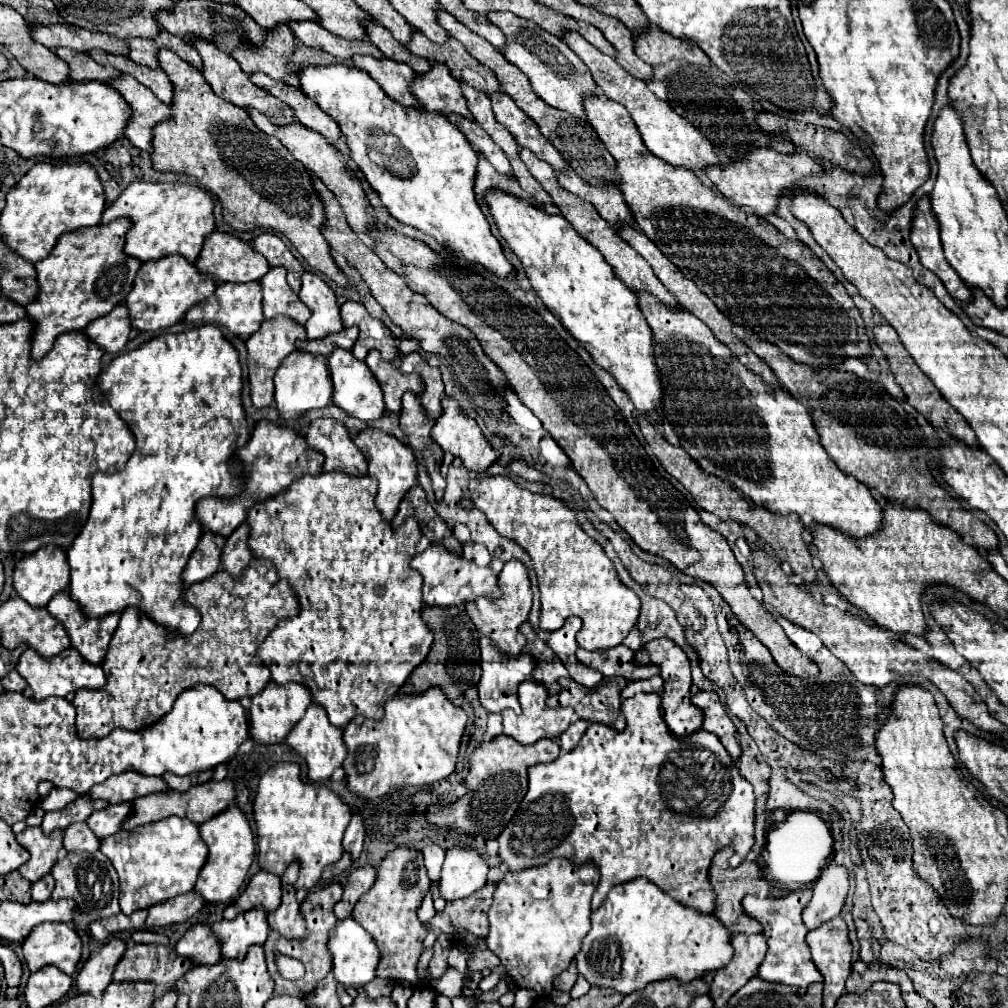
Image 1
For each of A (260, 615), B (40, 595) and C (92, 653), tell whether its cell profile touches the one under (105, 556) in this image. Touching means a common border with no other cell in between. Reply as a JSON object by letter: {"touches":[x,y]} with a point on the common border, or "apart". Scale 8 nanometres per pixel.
{"A":{"touches":[162,625]},"B":{"touches":[69,570]},"C":{"touches":[83,613]}}

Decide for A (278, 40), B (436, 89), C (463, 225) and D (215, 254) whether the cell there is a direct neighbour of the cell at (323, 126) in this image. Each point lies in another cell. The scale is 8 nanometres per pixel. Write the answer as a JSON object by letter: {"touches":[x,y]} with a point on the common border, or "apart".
{"A":{"touches":[269,76]},"B":"apart","C":{"touches":[322,110]},"D":"apart"}

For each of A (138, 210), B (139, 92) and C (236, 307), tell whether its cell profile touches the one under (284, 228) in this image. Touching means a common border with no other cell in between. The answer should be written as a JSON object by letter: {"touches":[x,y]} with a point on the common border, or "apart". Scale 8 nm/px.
{"A":{"touches":[205,190]},"B":{"touches":[155,127]},"C":"apart"}

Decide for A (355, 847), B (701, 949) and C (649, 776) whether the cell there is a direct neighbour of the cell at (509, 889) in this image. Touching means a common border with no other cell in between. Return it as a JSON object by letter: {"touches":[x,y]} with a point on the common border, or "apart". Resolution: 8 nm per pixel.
{"A":"apart","B":{"touches":[584,936]},"C":{"touches":[573,864]}}

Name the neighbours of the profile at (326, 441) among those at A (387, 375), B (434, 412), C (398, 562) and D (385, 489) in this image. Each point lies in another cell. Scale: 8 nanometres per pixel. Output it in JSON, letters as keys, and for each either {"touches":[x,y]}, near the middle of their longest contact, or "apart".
{"A":"apart","B":"apart","C":{"touches":[345,473]},"D":{"touches":[361,454]}}

